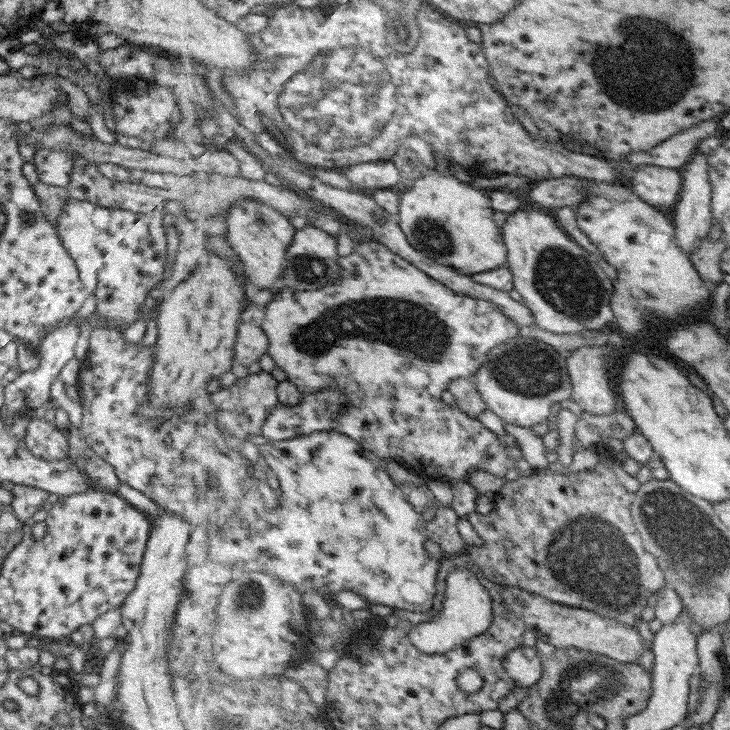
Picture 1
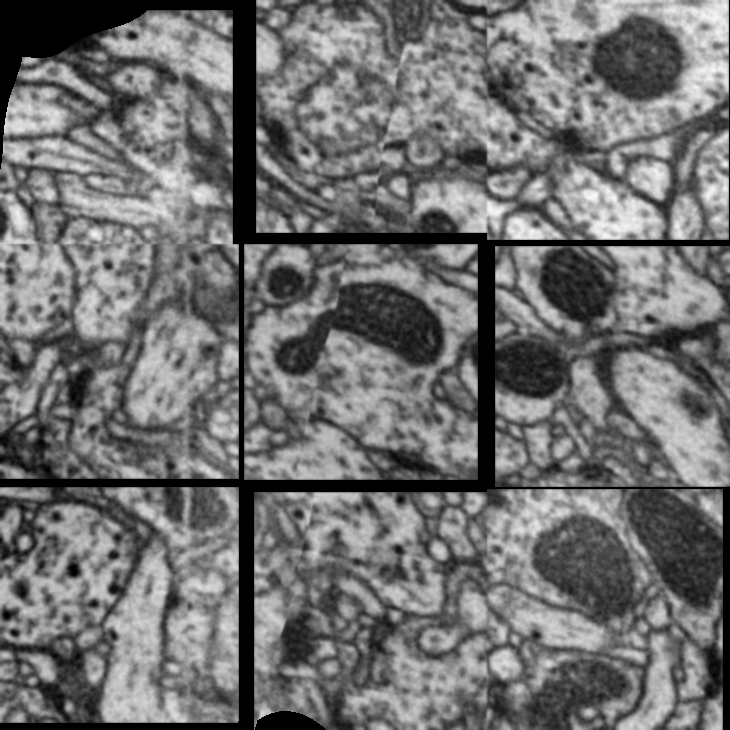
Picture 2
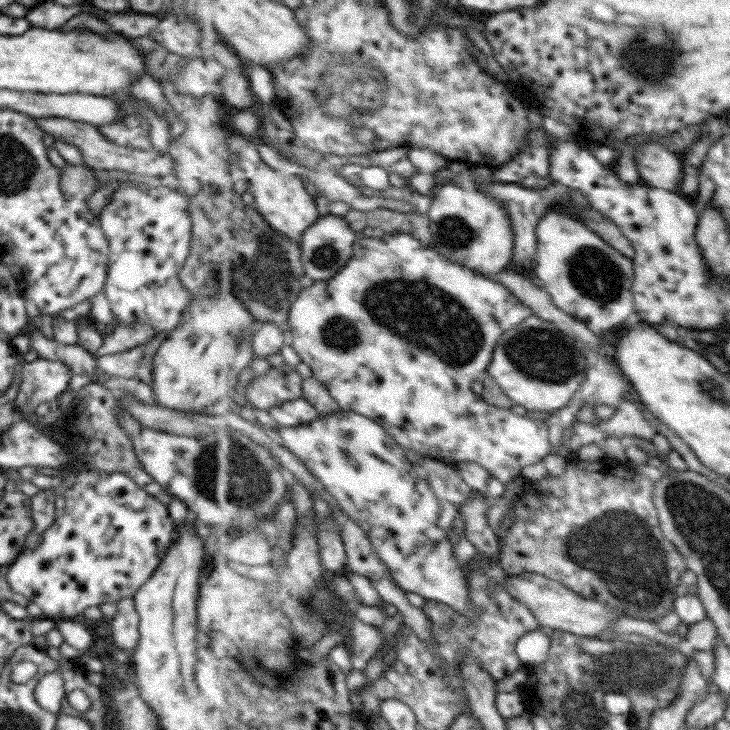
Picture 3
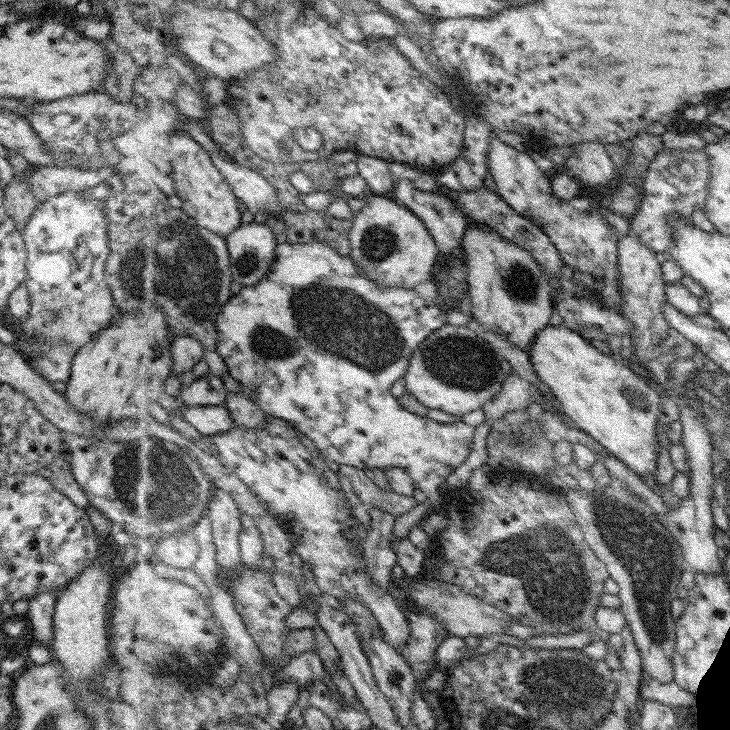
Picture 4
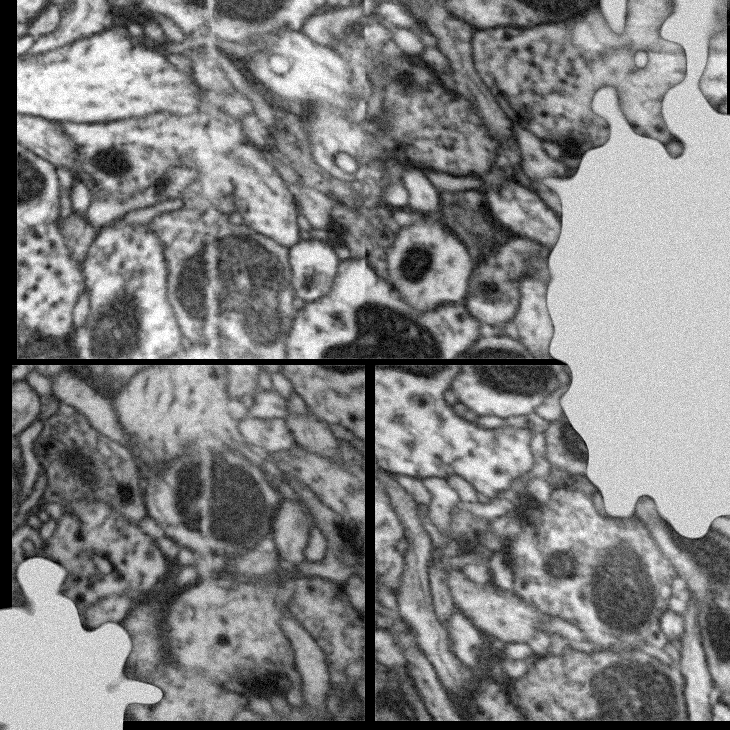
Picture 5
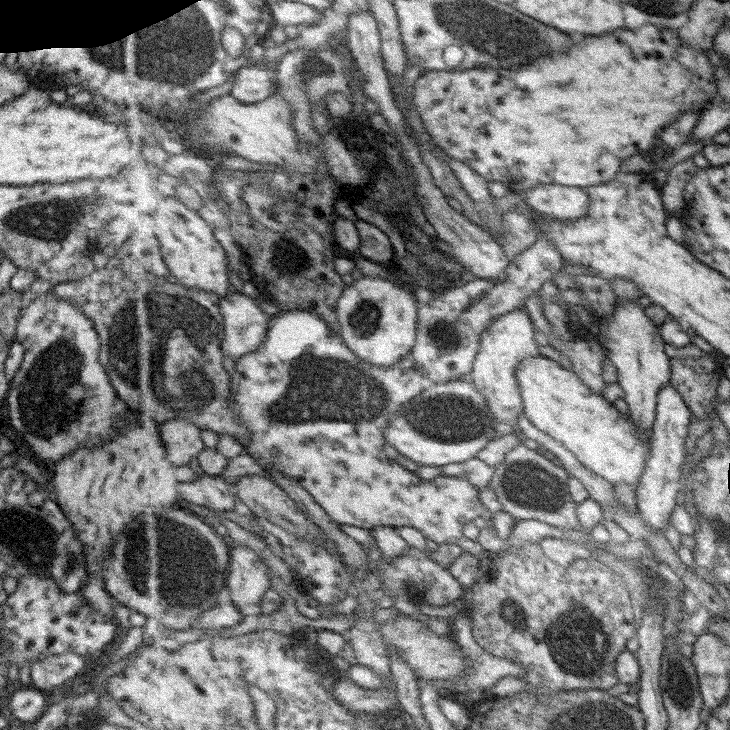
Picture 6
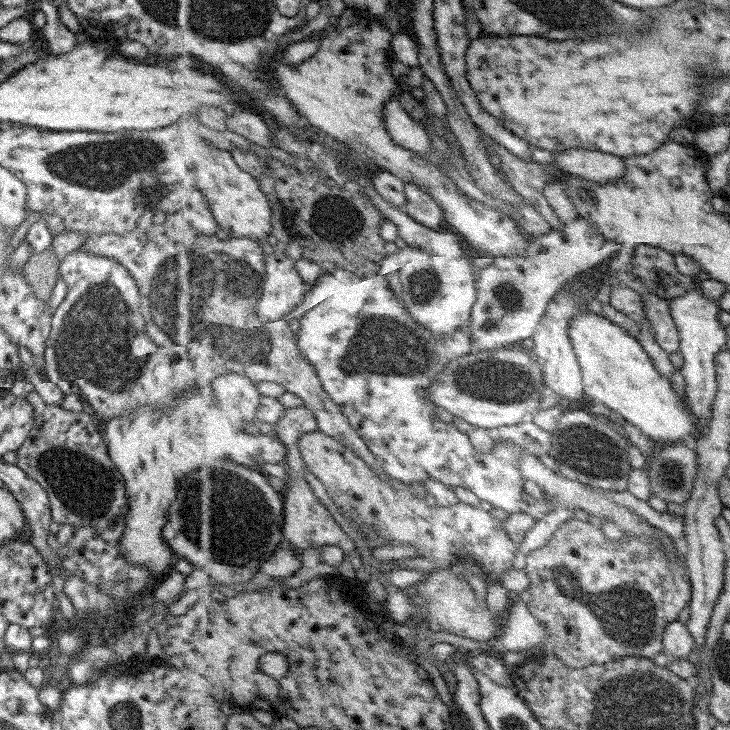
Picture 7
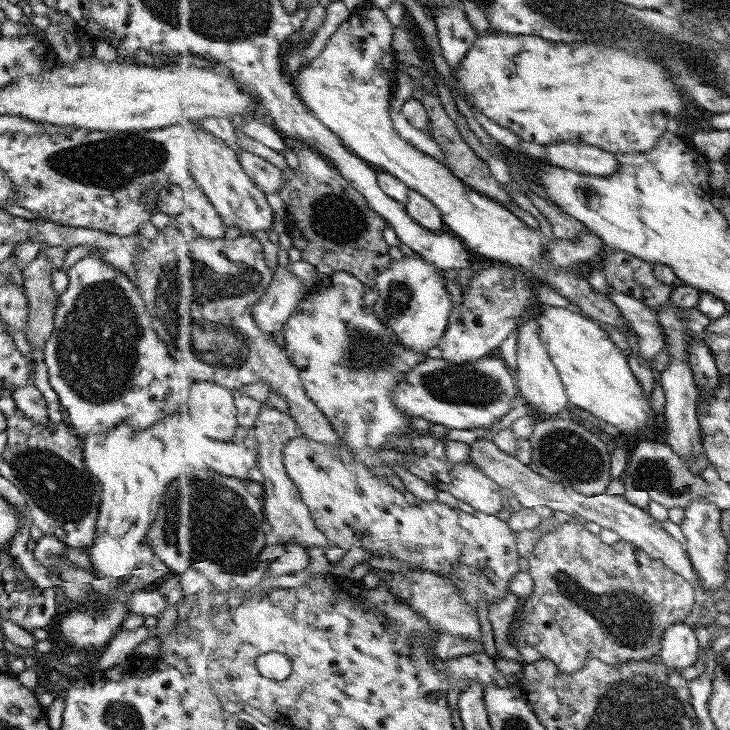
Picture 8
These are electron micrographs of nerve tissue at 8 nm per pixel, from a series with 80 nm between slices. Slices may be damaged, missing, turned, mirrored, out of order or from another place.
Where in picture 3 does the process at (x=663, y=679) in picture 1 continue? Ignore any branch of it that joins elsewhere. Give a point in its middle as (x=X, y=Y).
(x=667, y=723)

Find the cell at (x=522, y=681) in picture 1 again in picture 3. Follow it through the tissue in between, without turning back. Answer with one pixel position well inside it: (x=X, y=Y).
(x=534, y=649)

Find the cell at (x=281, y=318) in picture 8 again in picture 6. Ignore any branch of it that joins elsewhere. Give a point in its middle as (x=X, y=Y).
(x=245, y=328)

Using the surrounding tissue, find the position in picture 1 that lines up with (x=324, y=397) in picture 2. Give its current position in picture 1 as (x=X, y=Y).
(x=338, y=408)

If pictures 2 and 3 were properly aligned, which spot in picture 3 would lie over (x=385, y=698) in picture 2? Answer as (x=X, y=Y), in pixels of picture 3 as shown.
(x=399, y=681)

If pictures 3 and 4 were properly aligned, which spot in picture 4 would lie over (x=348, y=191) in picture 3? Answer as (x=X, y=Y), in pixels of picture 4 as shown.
(x=273, y=195)

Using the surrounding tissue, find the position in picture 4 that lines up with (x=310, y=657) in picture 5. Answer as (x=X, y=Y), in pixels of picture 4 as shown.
(x=244, y=645)

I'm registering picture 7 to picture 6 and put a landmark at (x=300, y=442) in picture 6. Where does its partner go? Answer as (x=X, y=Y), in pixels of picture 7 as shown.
(x=358, y=397)

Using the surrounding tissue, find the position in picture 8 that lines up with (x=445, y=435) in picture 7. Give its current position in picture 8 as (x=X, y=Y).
(x=424, y=438)

